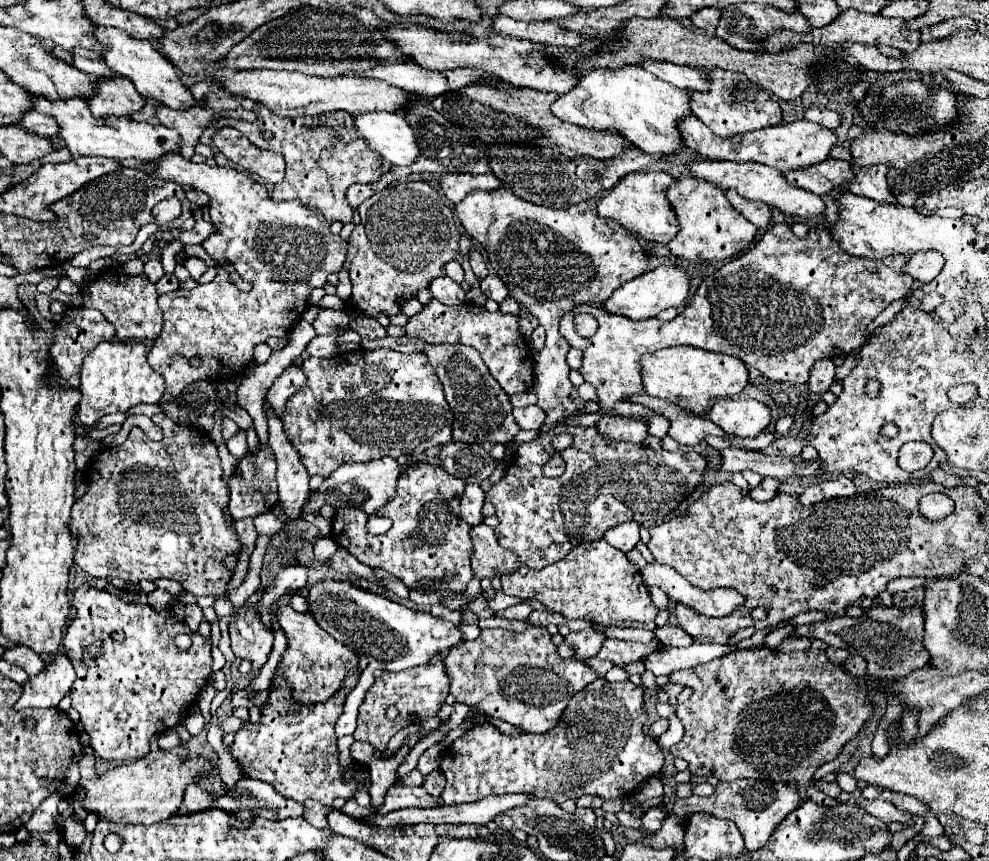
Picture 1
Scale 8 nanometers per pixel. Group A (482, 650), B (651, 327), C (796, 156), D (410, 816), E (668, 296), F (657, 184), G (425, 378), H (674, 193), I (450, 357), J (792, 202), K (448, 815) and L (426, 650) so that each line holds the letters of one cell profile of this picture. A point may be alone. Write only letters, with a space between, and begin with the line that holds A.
A
B
C
D K
E
F
G
H
I
J
L

